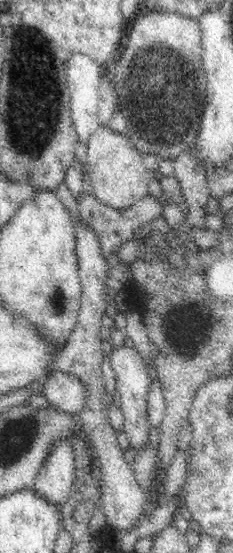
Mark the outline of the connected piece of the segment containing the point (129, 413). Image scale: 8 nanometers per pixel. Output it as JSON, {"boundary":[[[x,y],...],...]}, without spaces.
{"boundary":[[[107,346],[107,351],[110,352],[110,366],[114,372],[114,378],[116,378],[117,393],[120,395],[119,409],[124,414],[124,427],[123,430],[130,440],[130,447],[139,451],[141,448],[149,445],[149,430],[151,426],[147,421],[147,396],[150,386],[148,374],[146,374],[146,368],[144,368],[144,362],[138,355],[138,351],[134,346],[132,348],[128,346],[113,347]]]}

